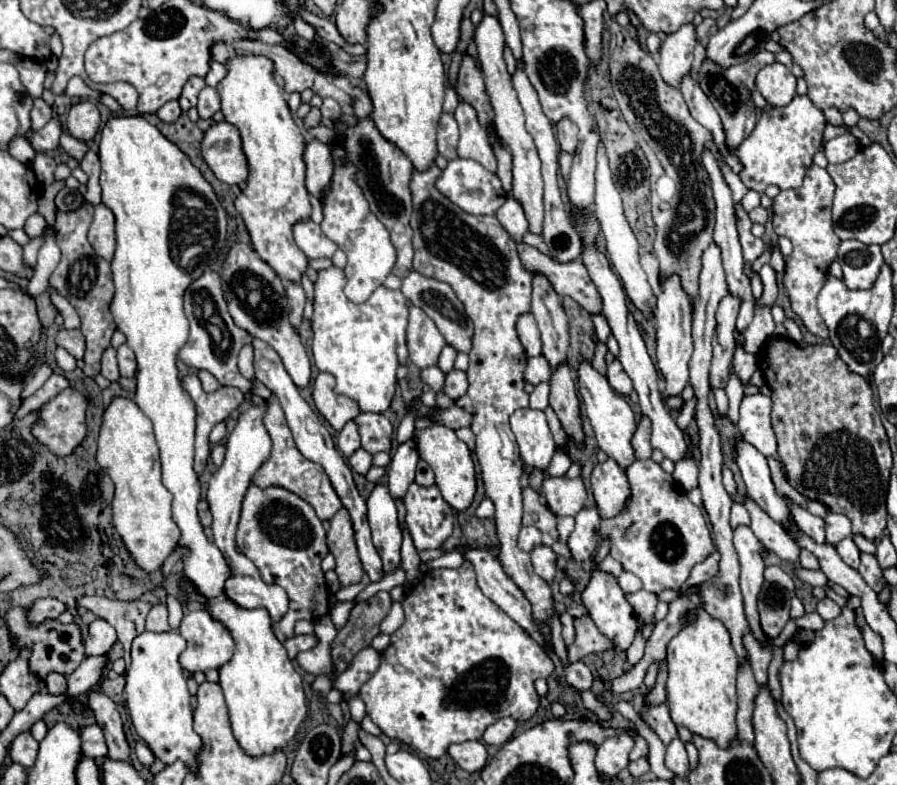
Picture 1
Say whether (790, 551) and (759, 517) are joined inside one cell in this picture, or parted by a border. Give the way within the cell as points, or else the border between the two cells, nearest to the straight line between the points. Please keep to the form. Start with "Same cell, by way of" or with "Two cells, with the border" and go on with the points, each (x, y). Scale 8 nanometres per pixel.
Same cell, by way of (775, 534)

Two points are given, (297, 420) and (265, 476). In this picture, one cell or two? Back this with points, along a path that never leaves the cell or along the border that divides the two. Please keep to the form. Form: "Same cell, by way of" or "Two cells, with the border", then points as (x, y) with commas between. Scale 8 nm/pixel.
Two cells, with the border (273, 394), (278, 398), (280, 407), (284, 411), (288, 427), (292, 431), (298, 451), (306, 459), (321, 465), (328, 477)

